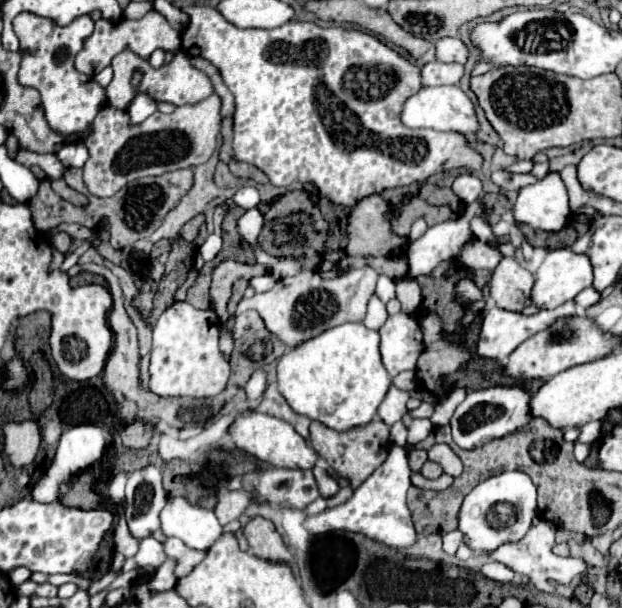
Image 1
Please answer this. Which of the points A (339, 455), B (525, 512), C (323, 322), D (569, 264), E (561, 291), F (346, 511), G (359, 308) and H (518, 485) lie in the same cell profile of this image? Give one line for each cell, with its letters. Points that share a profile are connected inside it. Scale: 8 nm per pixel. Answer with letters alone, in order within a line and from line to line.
A
B H
C G
D E
F

